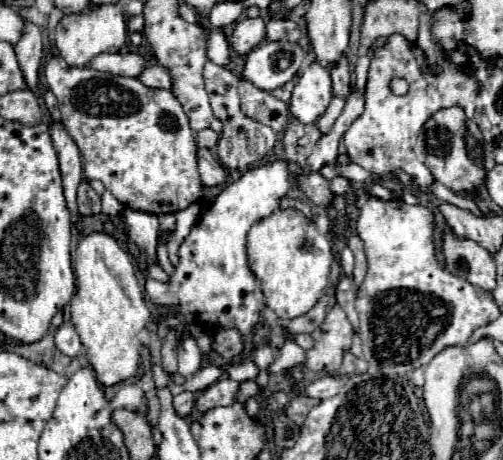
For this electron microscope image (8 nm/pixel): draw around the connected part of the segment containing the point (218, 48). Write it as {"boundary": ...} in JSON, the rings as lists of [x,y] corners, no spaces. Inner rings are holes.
{"boundary":[[[212,29],[208,37],[208,59],[216,65],[228,65],[230,61],[230,41],[222,29]]]}

